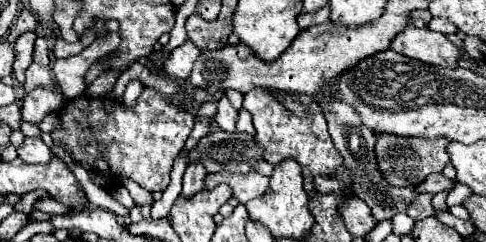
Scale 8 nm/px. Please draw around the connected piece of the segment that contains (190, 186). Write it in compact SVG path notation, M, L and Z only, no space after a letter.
M191 162L185 170L185 176L183 176L183 196L193 196L195 192L203 190L203 182L205 182L205 176L207 176L207 170L201 162Z

